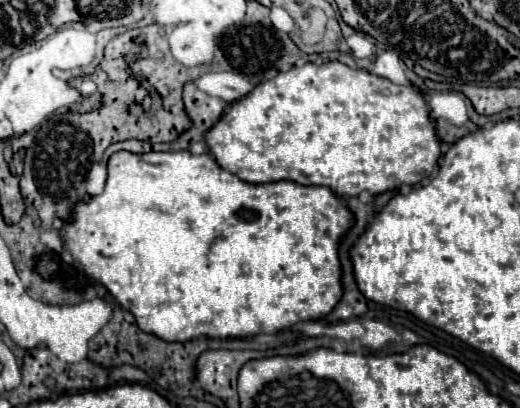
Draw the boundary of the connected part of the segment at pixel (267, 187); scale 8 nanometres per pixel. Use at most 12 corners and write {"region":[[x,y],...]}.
{"region":[[116,152],[62,244],[166,342],[342,298],[354,214]]}

